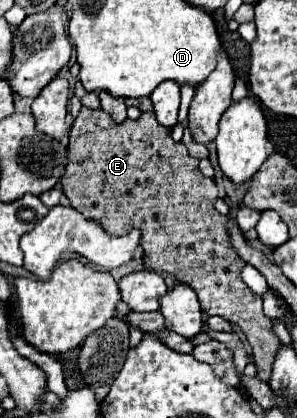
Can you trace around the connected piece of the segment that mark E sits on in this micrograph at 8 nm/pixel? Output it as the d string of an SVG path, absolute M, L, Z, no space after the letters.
M82 107L70 129L68 163L60 185L70 205L86 219L98 221L110 235L122 235L134 227L142 229L140 245L144 249L146 267L152 271L172 273L178 281L188 283L196 291L200 307L206 315L220 315L232 325L238 325L252 345L258 377L262 381L270 379L270 365L280 339L272 333L272 321L262 313L262 299L256 297L240 277L246 263L230 243L226 215L218 213L214 207L218 199L216 181L200 173L198 159L188 153L182 141L172 139L170 129L160 125L152 111L142 113L136 121L126 119L116 123L102 109Z

